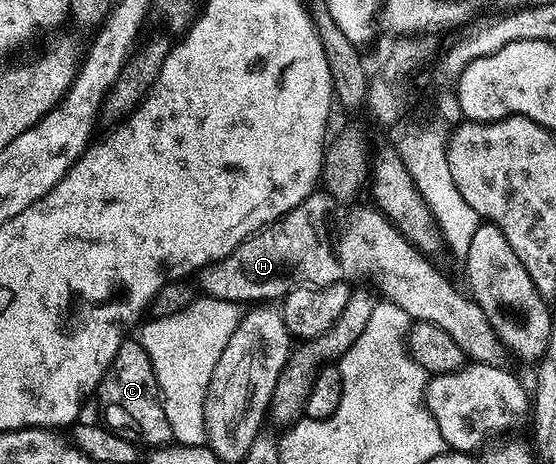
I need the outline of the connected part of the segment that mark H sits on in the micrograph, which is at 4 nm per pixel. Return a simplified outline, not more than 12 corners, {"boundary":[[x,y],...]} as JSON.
{"boundary":[[304,203],[197,274],[225,301],[369,284],[463,358],[507,364],[488,315],[378,208]]}

